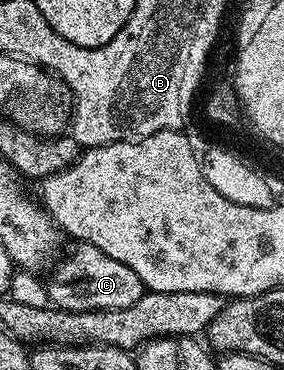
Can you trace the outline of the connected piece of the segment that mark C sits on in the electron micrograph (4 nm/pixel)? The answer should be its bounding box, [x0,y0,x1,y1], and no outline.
[45,243,148,311]

